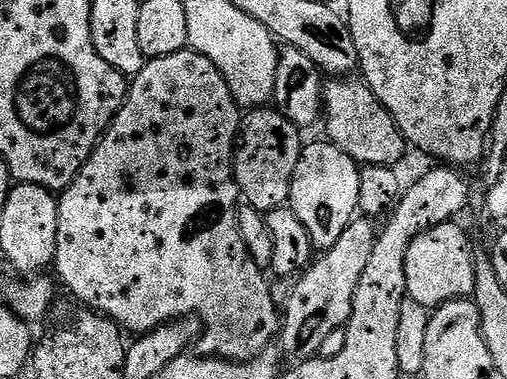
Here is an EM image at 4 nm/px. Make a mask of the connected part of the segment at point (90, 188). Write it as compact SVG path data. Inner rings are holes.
M184 49L169 57L152 59L141 69L139 75L130 80L127 100L116 113L111 126L99 138L89 161L77 173L77 177L58 196L57 245L53 271L59 274L58 282L68 287L76 295L82 306L114 319L124 332L135 331L136 336L157 329L172 319L194 317L201 324L201 334L197 340L200 356L212 359L228 359L231 363L248 363L272 346L271 338L276 338L281 327L281 311L275 308L271 287L267 284L264 268L258 267L241 241L241 229L237 225L237 213L241 206L239 186L235 180L235 148L241 130L241 108L236 103L223 74L201 53Z

